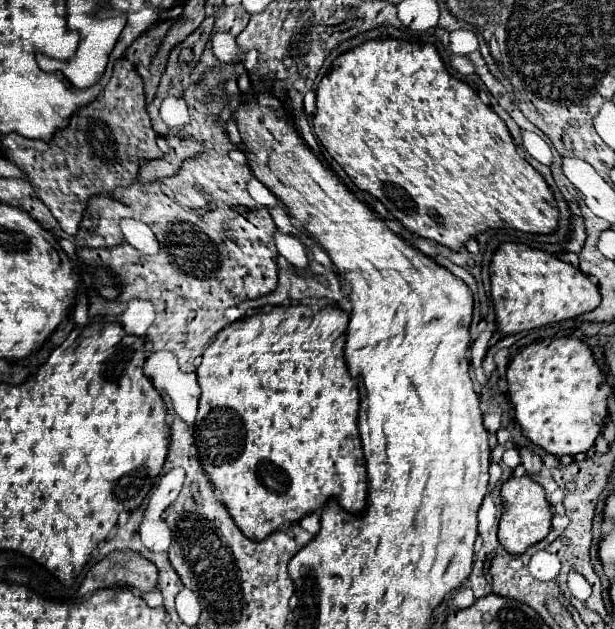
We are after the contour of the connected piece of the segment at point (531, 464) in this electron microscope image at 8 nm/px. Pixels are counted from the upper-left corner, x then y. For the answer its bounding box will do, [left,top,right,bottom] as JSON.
[520,449,542,475]

